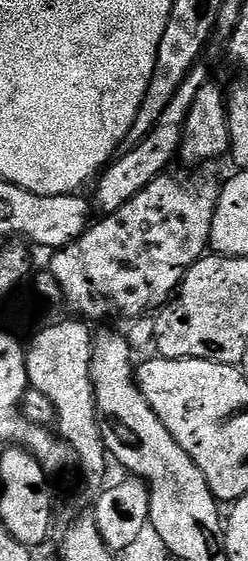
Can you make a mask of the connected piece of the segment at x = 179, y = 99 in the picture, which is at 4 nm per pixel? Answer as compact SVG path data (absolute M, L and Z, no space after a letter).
M205 64L196 65L190 69L184 84L180 84L180 88L176 88L176 96L172 96L172 104L168 104L168 108L164 108L164 113L160 116L156 128L152 128L152 132L147 138L138 144L133 152L128 152L128 156L118 158L117 161L107 165L101 171L100 177L97 179L97 182L99 181L98 191L95 192L94 198L92 197L93 209L99 215L115 214L120 208L124 208L124 204L128 204L128 200L132 200L132 196L139 194L145 186L152 184L152 180L161 178L171 169L170 161L179 157L182 148L182 129L188 120L192 100L196 100L200 88L206 86L211 77L209 74L210 70Z

